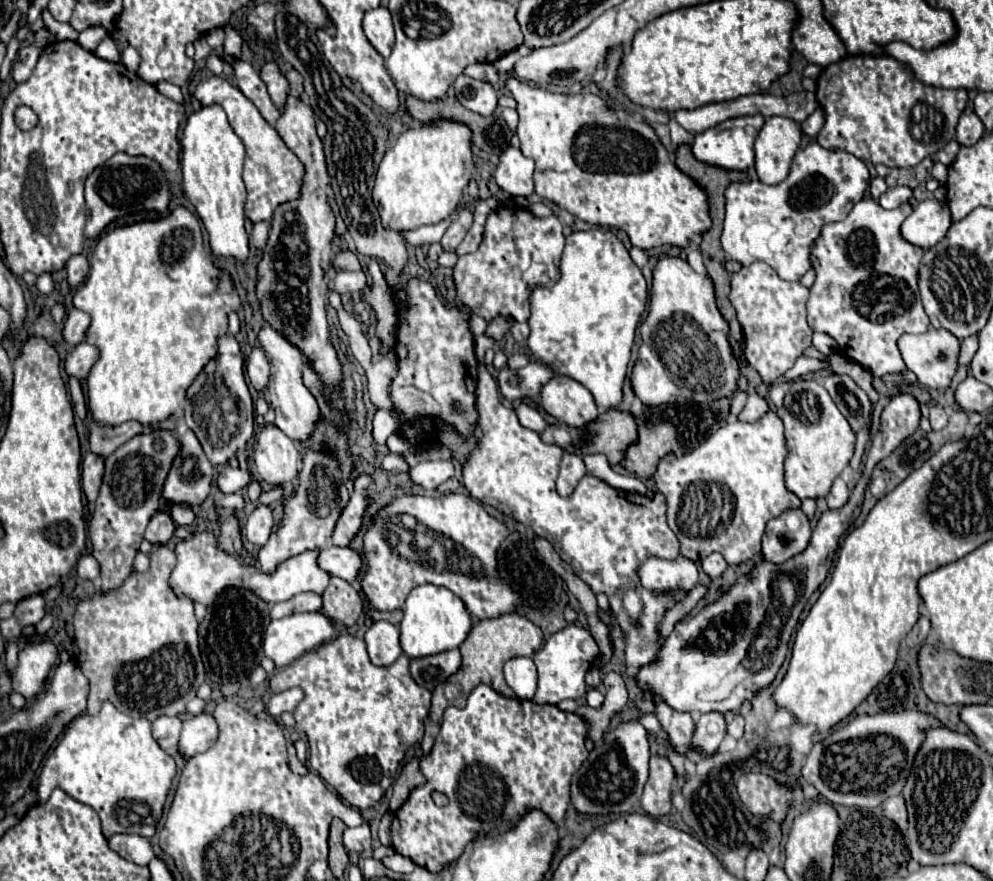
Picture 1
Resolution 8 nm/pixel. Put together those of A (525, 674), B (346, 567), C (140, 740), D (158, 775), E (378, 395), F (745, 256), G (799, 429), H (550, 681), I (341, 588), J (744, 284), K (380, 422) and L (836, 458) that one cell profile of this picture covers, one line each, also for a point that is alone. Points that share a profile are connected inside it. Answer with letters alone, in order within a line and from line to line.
A
B
C D
E
F
G L
H
I
J
K

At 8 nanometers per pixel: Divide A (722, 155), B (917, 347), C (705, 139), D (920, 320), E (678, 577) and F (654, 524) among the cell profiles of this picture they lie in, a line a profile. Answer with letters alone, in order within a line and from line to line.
A C
B
D
E
F

